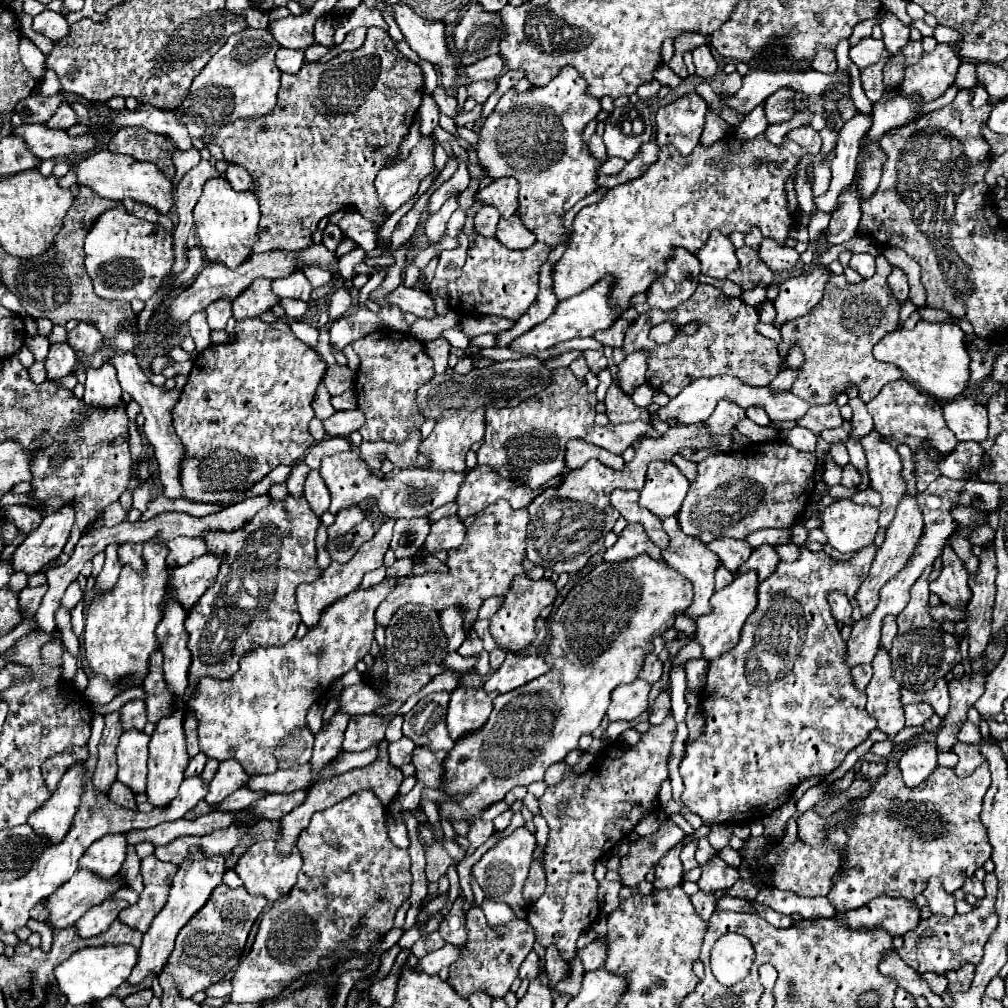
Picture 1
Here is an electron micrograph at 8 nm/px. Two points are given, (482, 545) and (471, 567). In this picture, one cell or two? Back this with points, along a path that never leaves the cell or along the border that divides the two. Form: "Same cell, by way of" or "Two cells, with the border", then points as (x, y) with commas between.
Same cell, by way of (476, 556)

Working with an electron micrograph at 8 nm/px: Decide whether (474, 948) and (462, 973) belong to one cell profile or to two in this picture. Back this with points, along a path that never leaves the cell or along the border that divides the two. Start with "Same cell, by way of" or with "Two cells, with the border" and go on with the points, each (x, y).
Same cell, by way of (468, 961)

